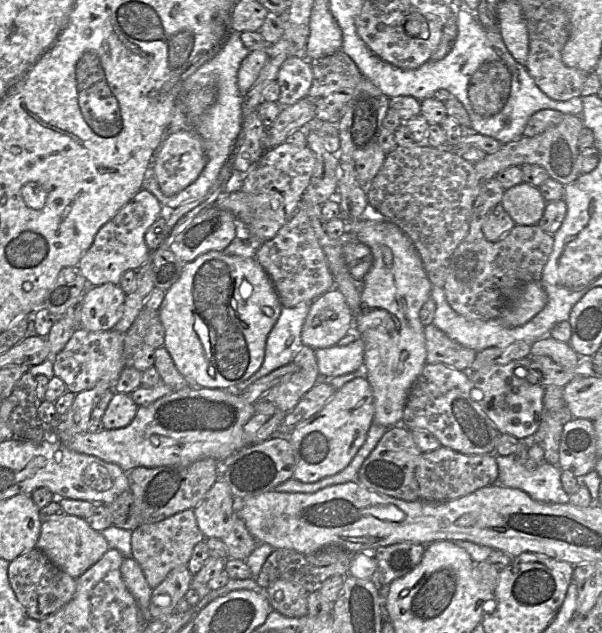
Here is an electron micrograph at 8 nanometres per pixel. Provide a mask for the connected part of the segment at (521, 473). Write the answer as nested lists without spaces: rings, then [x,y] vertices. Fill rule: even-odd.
[[[533,436],[520,439],[516,451],[508,456],[496,455],[499,468],[498,483],[504,487],[520,489],[532,499],[543,503],[570,502],[561,481],[562,471],[557,465],[542,462],[533,472],[526,469]]]

